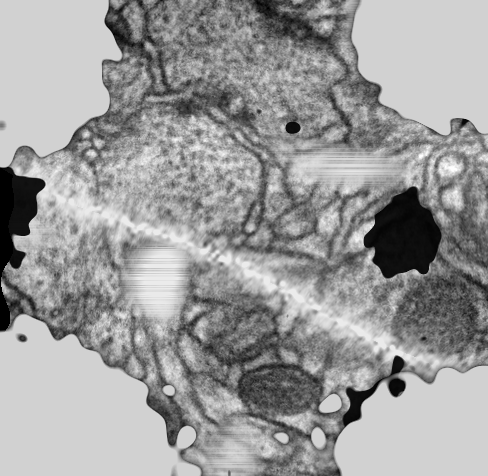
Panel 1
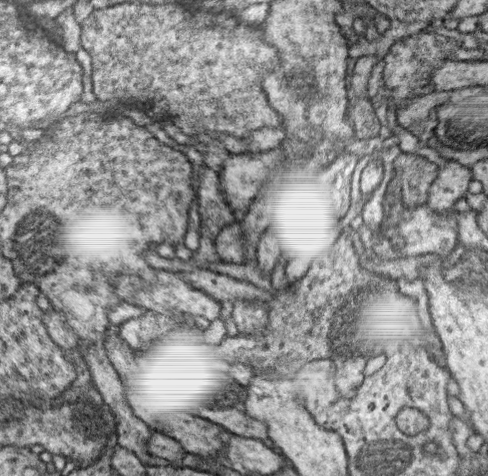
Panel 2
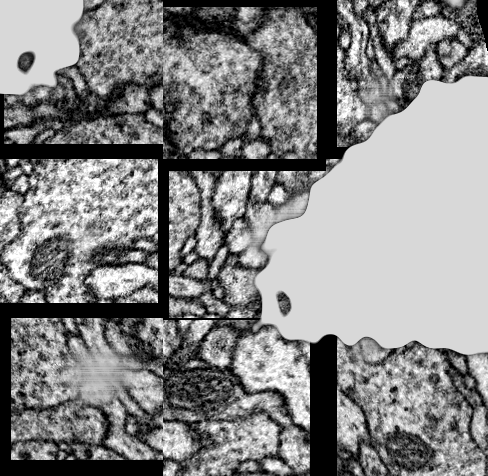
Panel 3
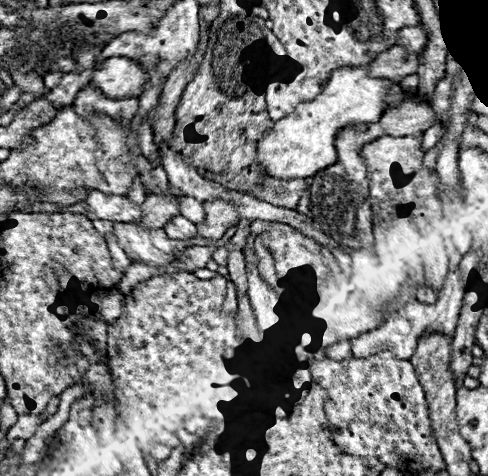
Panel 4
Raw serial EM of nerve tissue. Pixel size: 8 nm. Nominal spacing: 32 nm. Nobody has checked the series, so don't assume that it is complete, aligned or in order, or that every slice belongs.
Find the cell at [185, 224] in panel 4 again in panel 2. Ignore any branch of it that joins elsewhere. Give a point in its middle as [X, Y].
[230, 247]

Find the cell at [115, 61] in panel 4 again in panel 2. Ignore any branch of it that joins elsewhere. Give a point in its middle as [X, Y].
[371, 176]

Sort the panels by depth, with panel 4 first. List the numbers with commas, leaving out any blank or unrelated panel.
4, 3, 1, 2

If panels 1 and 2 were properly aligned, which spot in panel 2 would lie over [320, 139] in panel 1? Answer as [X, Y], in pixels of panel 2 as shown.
[254, 142]

